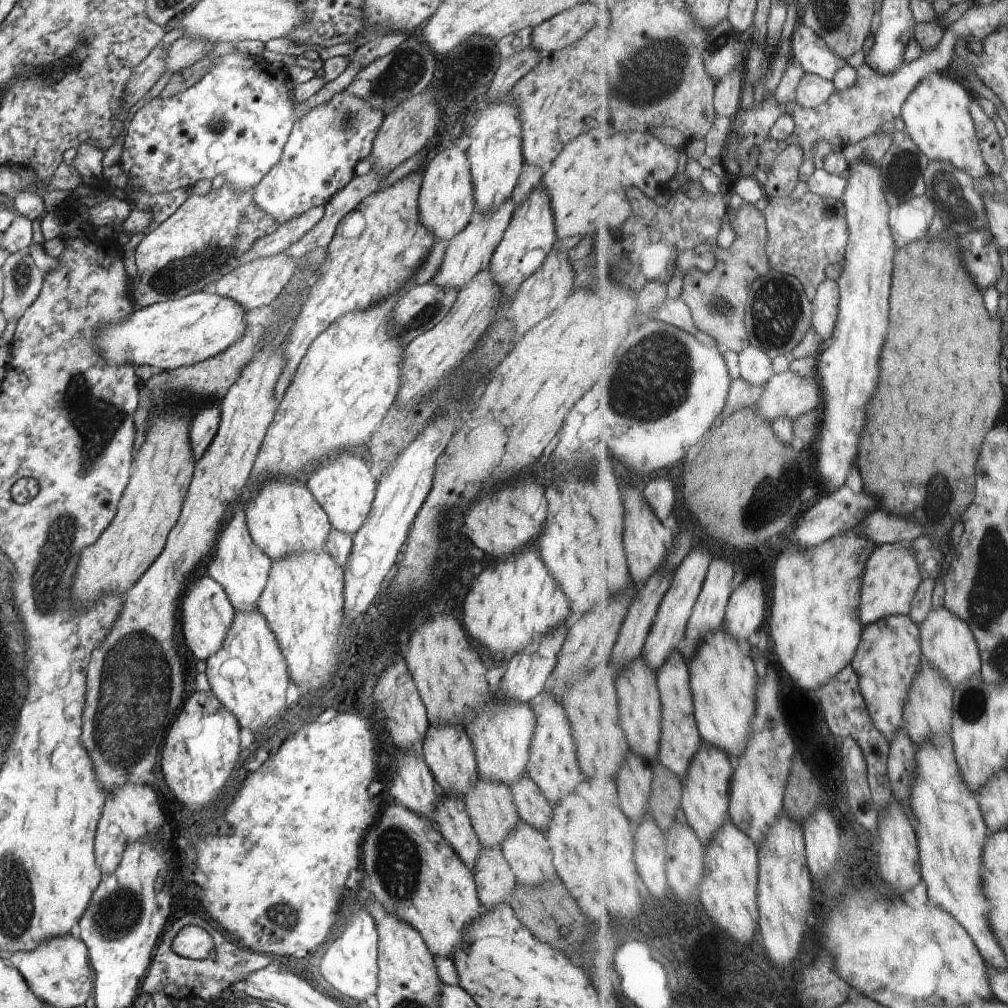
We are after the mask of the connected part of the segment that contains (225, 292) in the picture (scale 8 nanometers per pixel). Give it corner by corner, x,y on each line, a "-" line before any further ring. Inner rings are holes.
284,253
272,256
260,257
244,263
226,273
218,282
213,285
215,292
222,296
232,297
239,302
246,310
259,309
270,305
278,298
286,288
291,276
298,268
298,262

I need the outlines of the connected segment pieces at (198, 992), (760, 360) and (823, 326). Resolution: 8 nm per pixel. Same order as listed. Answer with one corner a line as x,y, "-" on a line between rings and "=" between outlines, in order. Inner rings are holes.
194,914
182,916
180,920
174,920
173,917
153,952
150,966
147,967
147,973
139,986
144,994
153,995
155,992
164,992
169,998
179,998
180,1000
197,998
211,1005
213,1003
220,1004
223,1001
224,993
239,989
247,976
272,964
271,955
232,944
210,922
206,922
-
188,925
203,928
213,938
213,951
208,957
202,960
189,959
174,952
173,938
179,930
=
754,345
741,352
740,369
742,376
757,385
766,386
777,375
772,356
=
828,279
820,286
813,300
815,327
823,339
833,340
841,315
841,286
839,281

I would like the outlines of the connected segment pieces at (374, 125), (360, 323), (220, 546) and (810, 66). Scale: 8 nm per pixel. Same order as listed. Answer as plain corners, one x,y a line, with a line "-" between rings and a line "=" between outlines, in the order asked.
348,91
336,93
324,104
310,109
305,115
295,120
280,160
254,187
255,203
259,208
263,208
269,215
272,215
278,225
291,218
296,218
314,207
325,206
339,190
342,190
355,177
356,164
371,154
374,139
385,116
384,110
377,109
366,99
361,99
=
436,239
410,282
400,292
380,299
362,312
341,316
316,337
298,365
283,399
279,402
276,414
257,454
251,480
264,482
278,476
293,477
298,469
306,467
307,464
308,468
314,468
326,457
336,453
336,450
348,450
358,444
367,444
375,434
376,428
383,422
384,416
392,406
395,406
394,400
400,388
400,364
406,346
401,347
401,340
396,335
391,335
389,323
393,318
395,306
408,288
430,283
438,274
447,245
448,242
445,240
=
238,505
230,520
224,523
216,535
211,558
208,560
208,575
219,582
226,591
236,611
251,611
257,608
258,597
266,584
273,557
260,550
250,536
242,505
=
798,25
792,44
794,56
804,63
807,71
834,79
840,70
848,66
847,58
831,47
814,27

